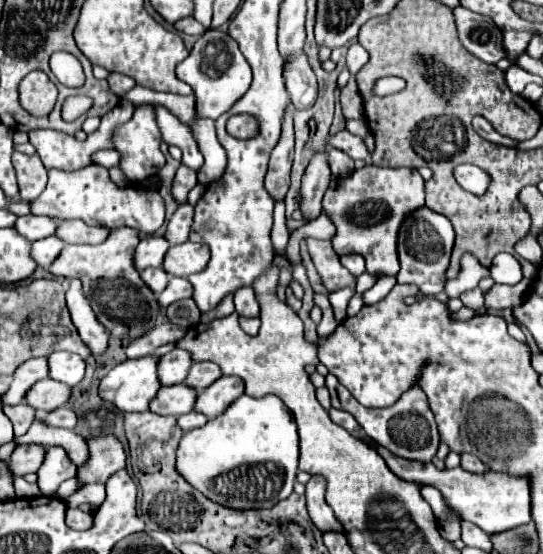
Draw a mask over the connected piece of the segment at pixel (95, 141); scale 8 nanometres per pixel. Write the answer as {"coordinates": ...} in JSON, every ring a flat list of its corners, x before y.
{"coordinates":[[121,99,119,105,117,105,113,111,109,111,109,113,105,113,105,115,101,117,99,129,93,131,91,135,87,135,85,141,77,141,73,135,67,135,67,133,57,133,57,131,51,131,51,129,39,129,28,133,29,142,36,149,46,169,57,168,65,169,65,171,83,169,85,165,91,163,91,155,93,155,95,151,99,151,99,149,111,149,111,147,113,147,113,145,111,145,111,133,113,133,115,125,129,121,131,115,133,115,133,111,135,111,135,105,133,105,131,101,127,101,127,99]]}

